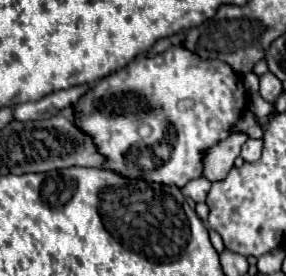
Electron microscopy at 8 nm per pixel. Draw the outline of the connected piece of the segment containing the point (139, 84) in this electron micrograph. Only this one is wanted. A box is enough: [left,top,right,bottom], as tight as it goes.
[75,46,247,188]

